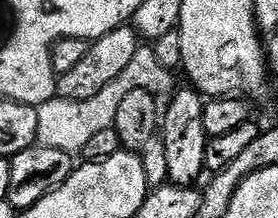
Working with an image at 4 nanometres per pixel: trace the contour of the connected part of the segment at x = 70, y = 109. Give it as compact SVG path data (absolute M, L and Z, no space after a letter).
M143 46L131 58L127 65L127 70L115 78L115 82L110 82L108 86L103 86L95 98L87 98L87 102L71 102L60 98L49 98L37 108L39 114L39 130L37 131L37 144L42 148L51 150L63 150L70 154L79 154L83 146L87 146L88 140L95 134L100 134L102 130L113 127L115 114L119 114L119 106L123 103L123 98L131 94L131 90L147 90L154 94L169 94L174 91L174 73L163 66L157 59L154 49Z

